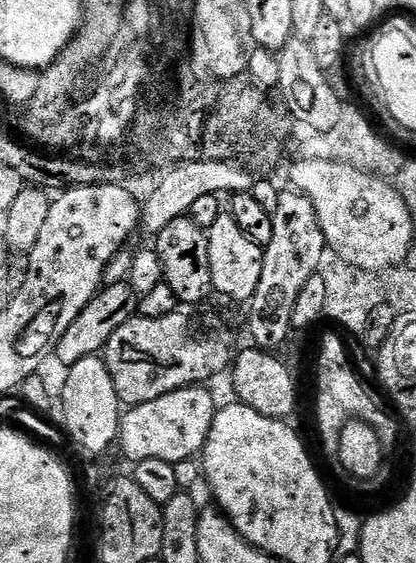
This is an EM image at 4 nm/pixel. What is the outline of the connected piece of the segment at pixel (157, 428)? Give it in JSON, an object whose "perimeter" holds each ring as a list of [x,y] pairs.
{"perimeter":[[[194,385],[180,387],[177,391],[155,401],[147,401],[138,407],[130,407],[121,416],[119,448],[129,461],[167,461],[177,463],[200,456],[209,440],[213,418],[219,410],[219,403],[213,400],[208,386]]]}

